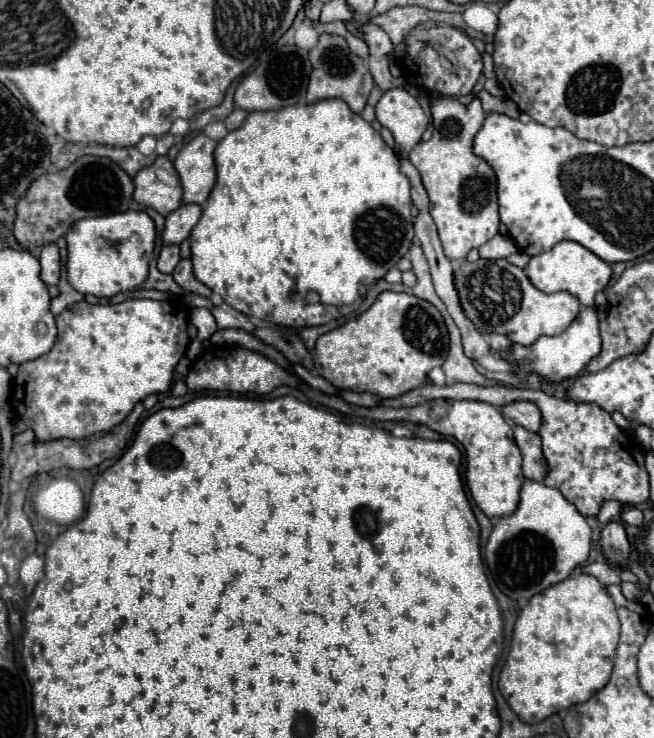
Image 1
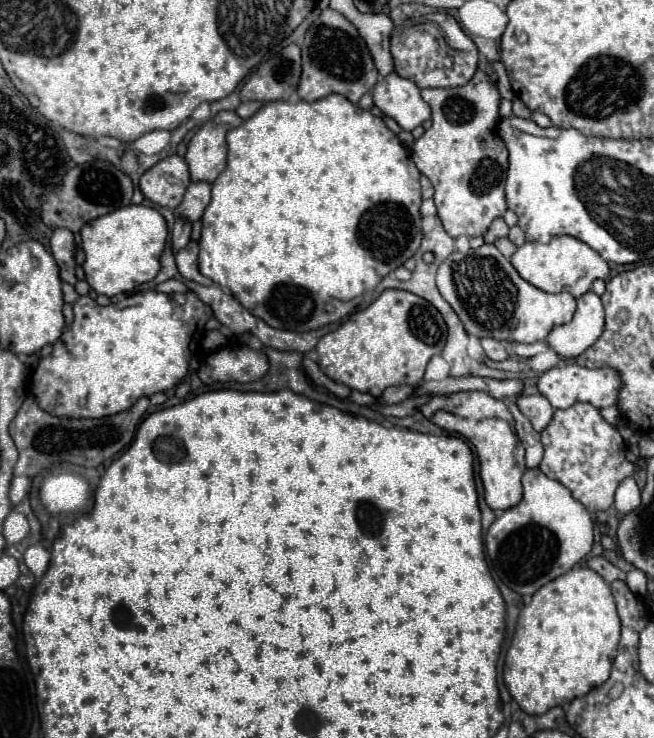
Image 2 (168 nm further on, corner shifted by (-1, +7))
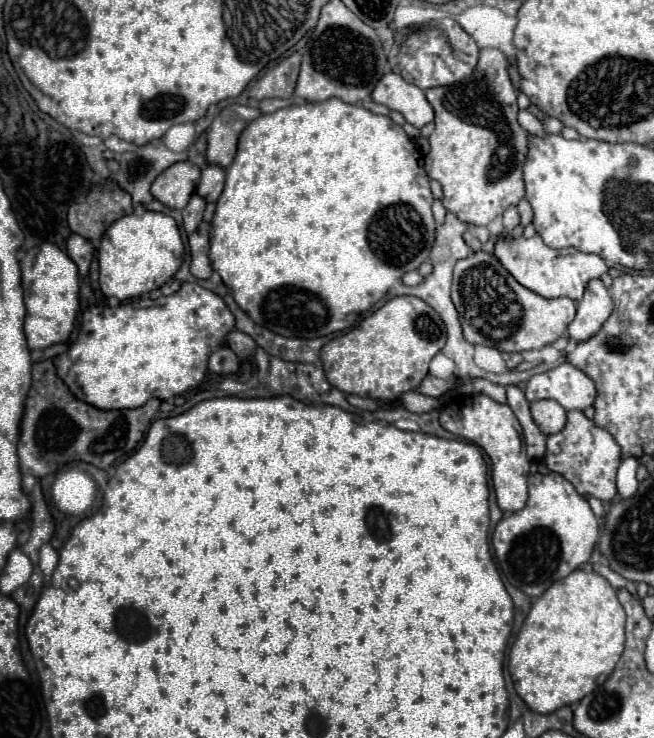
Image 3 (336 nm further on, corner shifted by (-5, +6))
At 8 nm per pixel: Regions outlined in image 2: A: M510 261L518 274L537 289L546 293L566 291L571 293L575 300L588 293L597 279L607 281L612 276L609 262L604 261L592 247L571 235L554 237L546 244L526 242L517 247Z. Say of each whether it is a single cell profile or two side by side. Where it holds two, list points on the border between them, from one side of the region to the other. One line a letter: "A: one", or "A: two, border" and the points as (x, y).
A: one

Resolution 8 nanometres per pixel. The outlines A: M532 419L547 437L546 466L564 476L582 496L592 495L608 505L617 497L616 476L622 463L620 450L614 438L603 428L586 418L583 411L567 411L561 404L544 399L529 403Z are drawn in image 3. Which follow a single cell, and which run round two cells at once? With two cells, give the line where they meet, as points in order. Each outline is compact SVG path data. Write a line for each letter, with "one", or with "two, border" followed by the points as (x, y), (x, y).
A: two, border (567, 411), (565, 425), (556, 433), (546, 436)

